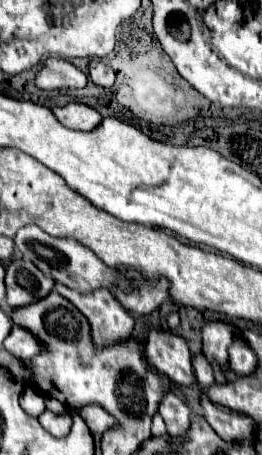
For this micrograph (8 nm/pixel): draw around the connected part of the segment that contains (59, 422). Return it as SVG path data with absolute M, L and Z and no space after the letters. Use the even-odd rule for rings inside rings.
M46 410L40 418L40 424L56 438L62 438L62 436L68 436L70 434L70 428L72 428L72 416L68 412L64 414L54 414L50 410Z

